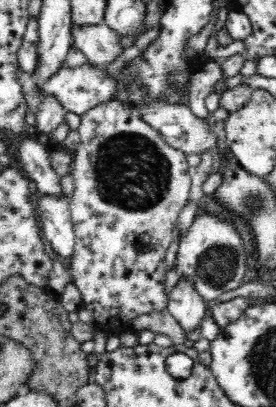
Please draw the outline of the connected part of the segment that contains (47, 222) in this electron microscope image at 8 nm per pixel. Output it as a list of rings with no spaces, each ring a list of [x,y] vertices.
[[[39,192],[37,213],[44,235],[57,255],[69,258],[74,252],[75,234],[71,220],[71,200],[65,193]]]

